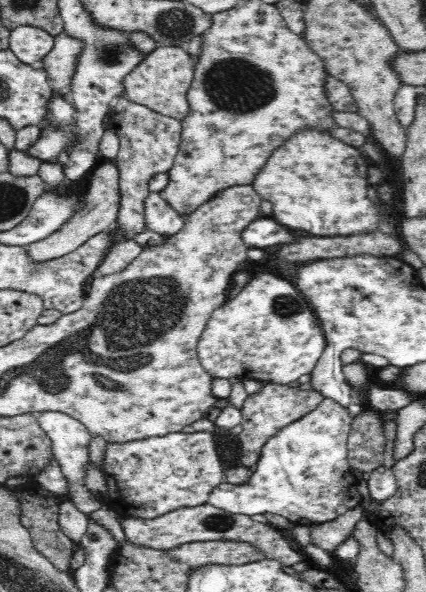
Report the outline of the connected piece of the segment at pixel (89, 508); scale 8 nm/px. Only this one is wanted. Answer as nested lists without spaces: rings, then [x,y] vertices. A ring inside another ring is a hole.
[[[45,411],[35,413],[40,427],[51,439],[51,448],[54,460],[60,466],[67,481],[69,499],[74,503],[74,507],[82,513],[89,514],[101,508],[103,502],[99,500],[86,486],[86,469],[91,463],[89,459],[88,445],[90,445],[91,433],[88,428],[77,419],[57,411]]]

